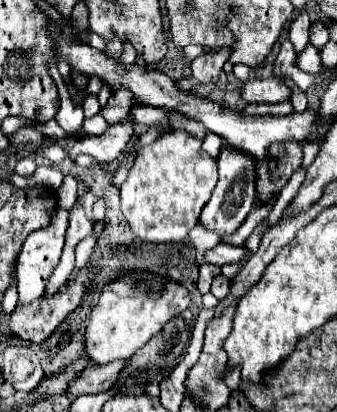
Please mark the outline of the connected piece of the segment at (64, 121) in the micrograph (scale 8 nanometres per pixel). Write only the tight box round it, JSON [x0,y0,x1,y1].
[48,59,85,137]

